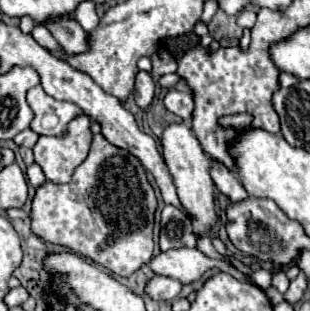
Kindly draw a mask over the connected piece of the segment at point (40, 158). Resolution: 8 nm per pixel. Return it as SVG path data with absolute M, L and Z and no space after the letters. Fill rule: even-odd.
M78 116L70 122L66 138L40 136L38 144L34 146L34 158L48 182L70 182L74 170L84 162L92 142L90 122L92 120L88 116Z

